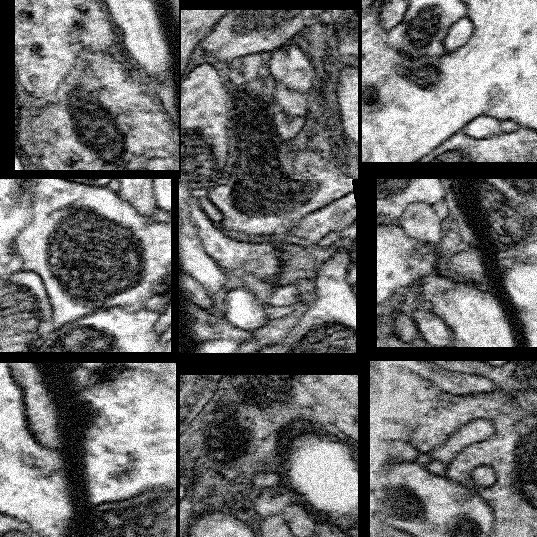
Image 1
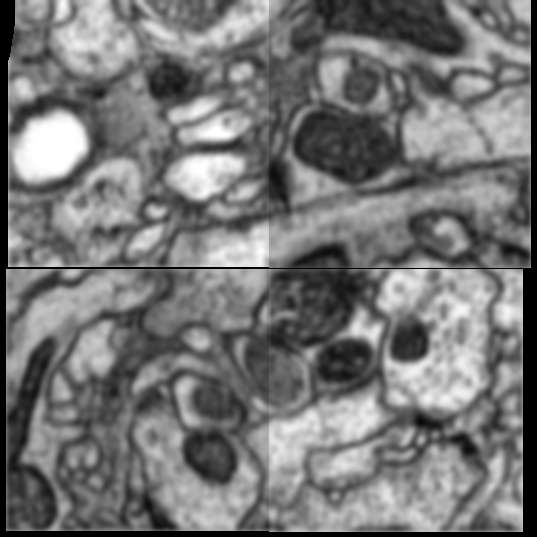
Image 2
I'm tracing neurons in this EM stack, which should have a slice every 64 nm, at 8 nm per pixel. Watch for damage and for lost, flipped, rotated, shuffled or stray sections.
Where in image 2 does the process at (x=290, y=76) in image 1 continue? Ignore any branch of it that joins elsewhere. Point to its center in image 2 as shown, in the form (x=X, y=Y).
(x=226, y=126)

